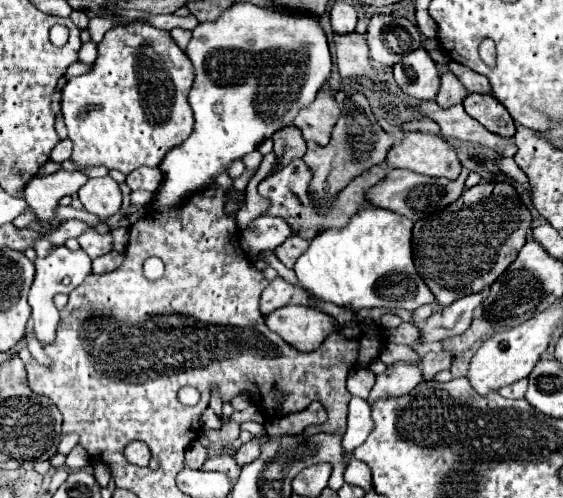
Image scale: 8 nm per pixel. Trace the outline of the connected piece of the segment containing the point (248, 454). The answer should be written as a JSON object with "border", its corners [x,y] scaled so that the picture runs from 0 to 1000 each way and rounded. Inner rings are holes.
{"border":[[[449,878],[442,888],[423,900],[416,924],[419,924],[423,932],[430,932],[430,936],[433,936],[433,932],[444,932],[448,924],[455,924],[455,920],[465,912],[464,892],[464,880]]]}

